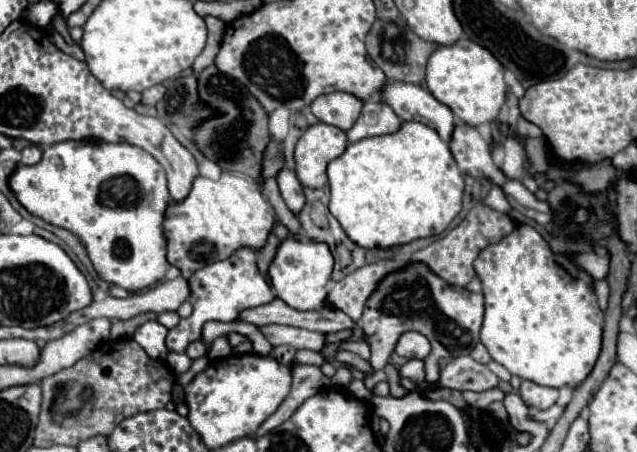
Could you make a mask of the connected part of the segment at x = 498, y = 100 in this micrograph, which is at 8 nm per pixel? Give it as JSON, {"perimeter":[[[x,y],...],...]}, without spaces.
{"perimeter":[[[457,39],[453,45],[437,47],[427,61],[425,81],[429,91],[441,103],[451,107],[455,117],[459,117],[471,127],[495,121],[499,115],[499,109],[507,99],[503,65],[491,55],[491,51],[487,51],[485,47],[479,47],[479,43],[471,39]]]}

